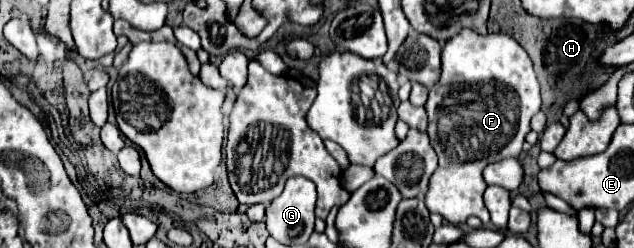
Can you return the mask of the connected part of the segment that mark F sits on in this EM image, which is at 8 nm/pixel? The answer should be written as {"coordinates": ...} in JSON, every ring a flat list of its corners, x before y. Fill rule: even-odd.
{"coordinates":[[463,29,459,35,447,41,441,53,443,61,443,79,431,87,427,99,427,115,429,127,427,133,431,137,431,145,439,155,439,167,435,169,429,191,425,195,425,205,431,213,443,215,449,223,461,225,467,217,475,215,489,225,489,211,483,205,483,193,487,183,483,181,485,165,493,161,501,161,505,157,519,157,521,147,525,143,527,133,531,131,531,117,541,109,541,95,539,95,539,81,533,71,533,63,525,49,505,33,489,33,479,35,471,29],[459,95,477,95,475,101,463,101]]}

